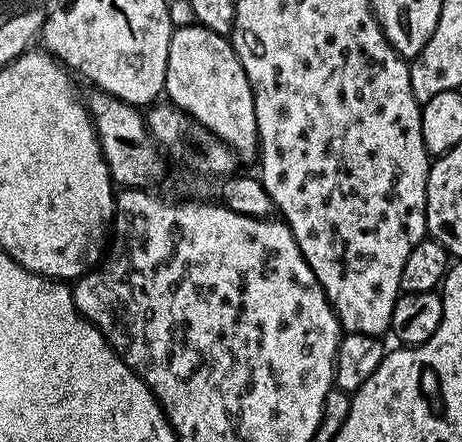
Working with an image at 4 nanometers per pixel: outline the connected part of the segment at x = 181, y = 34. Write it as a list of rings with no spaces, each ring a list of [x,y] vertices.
[[[197,23],[173,30],[168,43],[168,71],[165,96],[169,104],[183,109],[206,130],[219,137],[227,149],[250,161],[259,156],[256,103],[248,75],[227,38]]]

